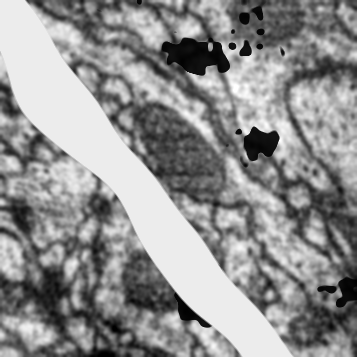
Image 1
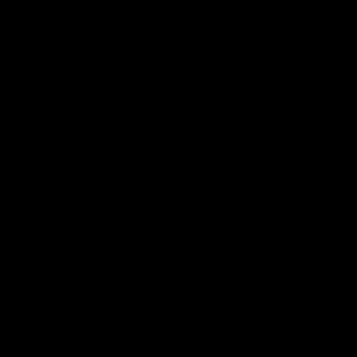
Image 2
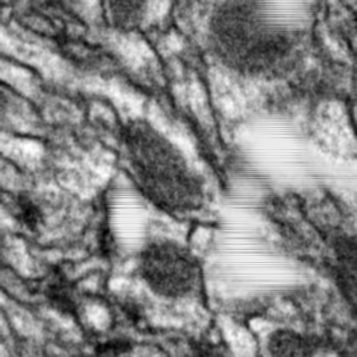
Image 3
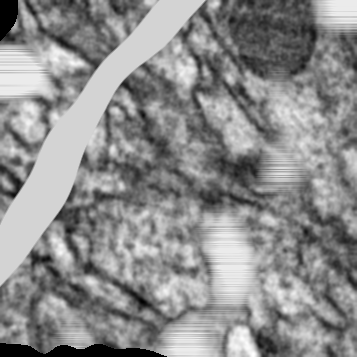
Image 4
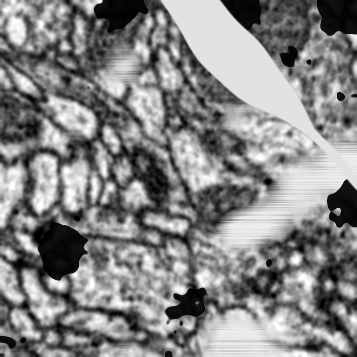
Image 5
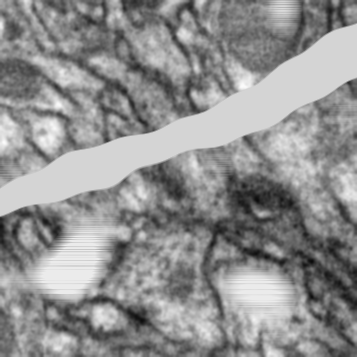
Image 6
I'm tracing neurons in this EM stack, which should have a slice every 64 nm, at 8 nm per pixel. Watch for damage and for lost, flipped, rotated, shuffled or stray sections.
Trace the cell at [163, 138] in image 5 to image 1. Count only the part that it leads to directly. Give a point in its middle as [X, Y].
[152, 31]

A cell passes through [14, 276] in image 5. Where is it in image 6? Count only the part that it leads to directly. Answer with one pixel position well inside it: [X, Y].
[28, 235]

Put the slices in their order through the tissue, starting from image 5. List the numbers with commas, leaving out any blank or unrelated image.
5, 4, 6, 3, 1

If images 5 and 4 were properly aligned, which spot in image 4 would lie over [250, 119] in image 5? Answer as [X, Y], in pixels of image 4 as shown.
[290, 100]

